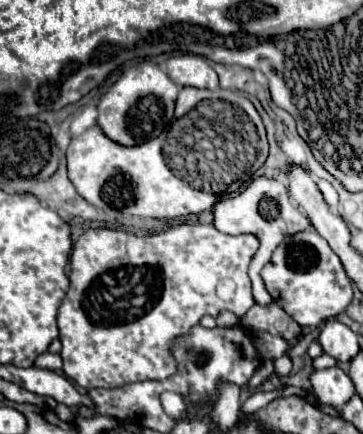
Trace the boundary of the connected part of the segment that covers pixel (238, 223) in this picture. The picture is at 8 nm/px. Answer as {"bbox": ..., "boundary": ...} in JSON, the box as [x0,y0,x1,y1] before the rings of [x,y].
{"bbox":[213,176,311,306],"boundary":[[[265,176],[253,180],[247,190],[243,190],[239,196],[235,198],[227,198],[227,200],[219,200],[213,206],[215,212],[215,228],[223,234],[253,234],[259,238],[259,244],[263,248],[263,256],[253,256],[251,266],[249,266],[249,276],[253,282],[253,298],[257,304],[265,306],[269,304],[273,298],[269,298],[269,292],[265,290],[265,284],[261,282],[261,266],[265,266],[265,262],[269,262],[273,250],[279,246],[279,242],[283,242],[283,238],[297,234],[305,228],[311,226],[311,222],[299,214],[297,208],[291,206],[289,196],[287,196],[287,188],[281,180],[269,180]]]}

